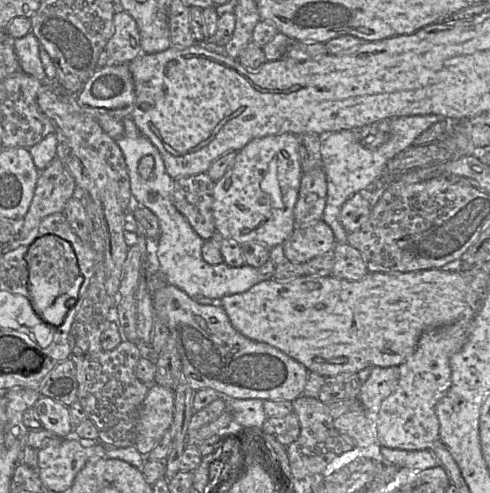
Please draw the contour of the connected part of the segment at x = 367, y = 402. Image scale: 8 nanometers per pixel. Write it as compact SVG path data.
M398 366L371 367L371 373L362 384L358 397L365 412L371 418L379 412L382 401L394 391L399 377L400 369Z

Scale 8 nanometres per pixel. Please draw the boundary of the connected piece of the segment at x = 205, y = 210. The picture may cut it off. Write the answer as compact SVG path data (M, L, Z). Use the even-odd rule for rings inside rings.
M206 172L174 179L174 206L205 241L216 231L212 213L213 191L214 181Z

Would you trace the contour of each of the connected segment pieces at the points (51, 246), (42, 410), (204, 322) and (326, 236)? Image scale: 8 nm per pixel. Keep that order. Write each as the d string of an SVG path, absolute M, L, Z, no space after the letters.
M44 235L28 246L25 260L29 273L27 289L34 310L51 326L59 326L65 313L79 298L82 284L71 245L58 236Z
M41 396L34 406L44 429L62 438L75 437L69 407L45 396Z
M168 283L153 294L152 304L155 313L165 323L176 342L187 382L194 391L212 388L225 398L260 400L294 401L303 395L310 371L281 350L267 343L245 337L234 328L227 313L219 303L214 305L199 304L184 291Z
M319 220L295 227L282 246L288 261L303 264L331 252L335 244L336 239L331 228L323 220Z

